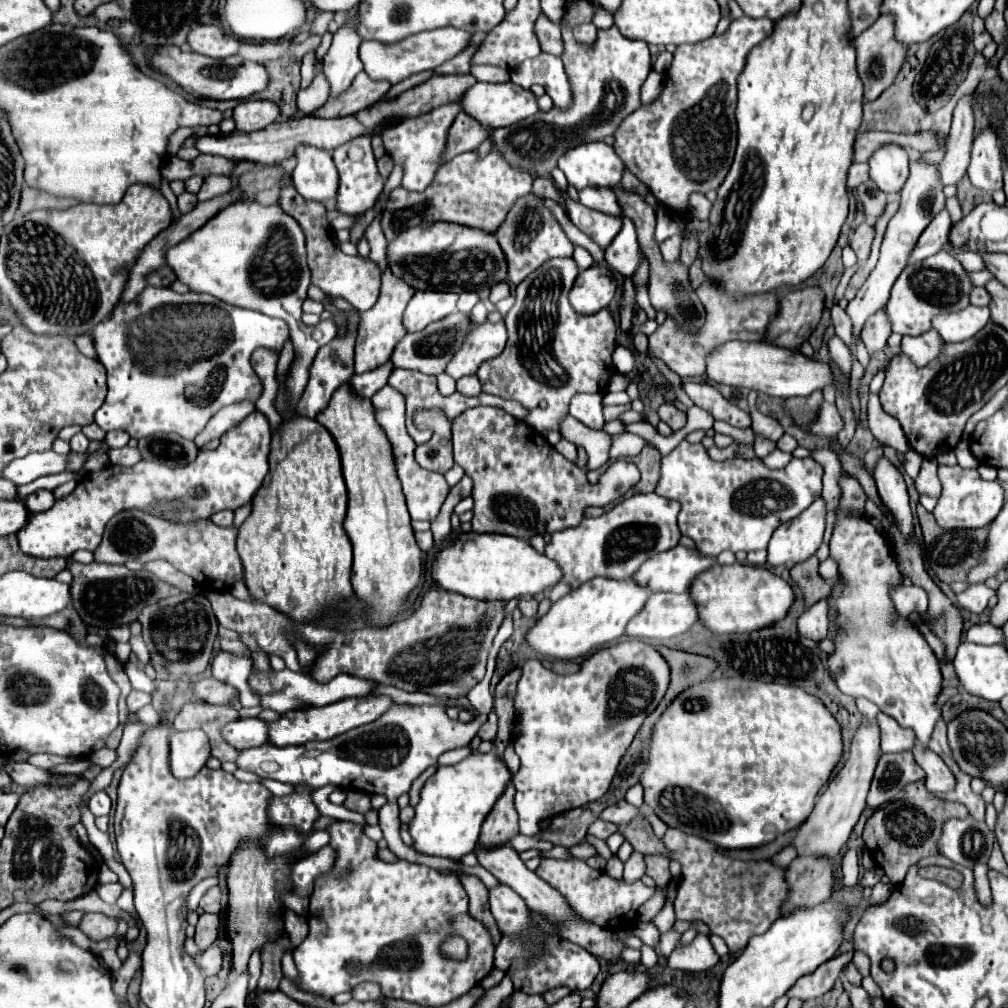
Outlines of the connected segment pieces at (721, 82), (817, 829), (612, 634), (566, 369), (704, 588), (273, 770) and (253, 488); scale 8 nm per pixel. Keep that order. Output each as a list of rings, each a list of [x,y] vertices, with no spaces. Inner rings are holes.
[[[739,18],[729,24],[723,36],[711,36],[697,44],[681,44],[673,54],[673,64],[665,76],[665,88],[661,96],[649,104],[641,106],[629,114],[615,130],[615,152],[625,162],[625,166],[651,190],[651,194],[665,206],[675,210],[675,214],[685,214],[687,198],[691,192],[705,194],[707,190],[717,190],[727,176],[735,146],[737,146],[737,78],[745,70],[747,56],[753,46],[759,46],[767,36],[773,34],[775,22],[769,18]]]
[[[863,716],[861,726],[851,740],[851,750],[849,750],[849,758],[847,758],[845,766],[829,782],[827,790],[817,798],[813,814],[807,818],[807,822],[799,828],[799,832],[795,836],[795,846],[797,846],[799,854],[825,854],[825,856],[833,858],[841,852],[841,848],[849,840],[855,824],[859,822],[861,812],[865,810],[865,796],[869,792],[873,772],[881,758],[879,740],[881,740],[881,730],[879,730],[877,720],[869,720]]]
[[[599,576],[557,600],[549,612],[529,630],[527,642],[539,654],[551,658],[569,660],[585,656],[603,644],[619,640],[625,634],[627,622],[643,610],[651,594],[651,588],[645,588],[635,580],[613,580]]]
[[[573,258],[547,260],[515,288],[515,304],[503,318],[509,340],[501,356],[485,362],[477,376],[483,392],[501,398],[513,398],[527,410],[547,400],[549,408],[557,412],[557,420],[567,414],[567,404],[575,392],[603,392],[611,374],[611,354],[615,350],[617,318],[611,308],[597,314],[579,314],[569,304],[569,290],[579,274]],[[511,350],[517,350],[515,356]],[[493,374],[501,374],[503,384],[493,384]]]
[[[739,562],[733,566],[715,564],[715,568],[709,568],[707,572],[699,574],[699,578],[695,578],[695,584],[691,584],[689,592],[699,604],[701,622],[715,634],[753,632],[777,624],[787,616],[797,598],[793,588],[781,576],[769,572],[765,566]]]
[[[395,704],[395,708],[385,712],[379,720],[353,728],[331,740],[281,748],[263,744],[239,750],[237,766],[255,772],[261,778],[289,784],[311,784],[311,788],[335,784],[341,788],[363,790],[367,794],[385,794],[389,802],[395,802],[399,794],[409,792],[411,782],[427,766],[437,764],[439,754],[469,746],[487,717],[487,714],[479,714],[471,722],[461,722],[451,720],[445,714],[443,704]]]
[[[251,412],[237,428],[221,436],[217,450],[201,450],[195,462],[169,468],[165,464],[145,462],[131,468],[91,472],[75,490],[57,500],[49,510],[33,514],[27,528],[17,534],[25,554],[35,558],[69,558],[75,550],[91,550],[101,544],[107,522],[121,510],[139,508],[151,516],[173,520],[177,524],[207,520],[225,508],[239,508],[259,490],[269,470],[269,422],[261,412]]]

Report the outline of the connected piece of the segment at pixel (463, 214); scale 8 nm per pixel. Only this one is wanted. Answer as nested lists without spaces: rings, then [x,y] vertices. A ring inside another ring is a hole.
[[[475,150],[463,152],[439,168],[435,180],[427,186],[427,190],[409,192],[405,188],[395,188],[381,216],[381,226],[389,242],[409,226],[417,226],[419,220],[455,222],[495,234],[505,222],[505,216],[513,204],[519,198],[531,194],[531,188],[533,178],[527,172],[515,172],[497,150],[491,150],[485,158],[479,158]]]

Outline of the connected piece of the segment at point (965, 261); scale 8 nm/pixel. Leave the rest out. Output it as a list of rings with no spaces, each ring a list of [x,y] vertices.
[[[945,242],[945,244],[943,244],[943,250],[945,250],[949,256],[953,256],[955,260],[959,260],[961,266],[963,266],[965,270],[969,270],[969,272],[971,272],[971,270],[983,270],[983,268],[985,268],[981,256],[979,256],[977,252],[973,252],[973,250],[969,250],[969,248],[955,248],[951,242]]]

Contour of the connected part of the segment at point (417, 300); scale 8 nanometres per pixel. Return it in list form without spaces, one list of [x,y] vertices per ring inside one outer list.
[[[415,292],[403,316],[407,332],[419,332],[431,322],[443,320],[445,316],[455,312],[457,298],[459,294],[455,292]]]

